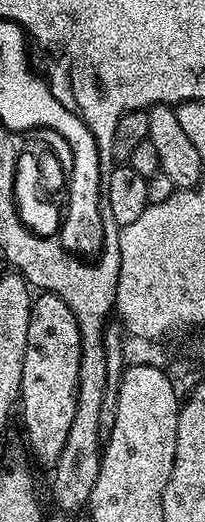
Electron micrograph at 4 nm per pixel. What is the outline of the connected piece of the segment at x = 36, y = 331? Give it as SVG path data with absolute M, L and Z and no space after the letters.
M38 294L33 300L27 325L27 349L23 357L19 413L25 418L25 435L33 451L49 465L56 464L71 420L75 417L79 365L81 364L81 334L71 309L54 295Z

